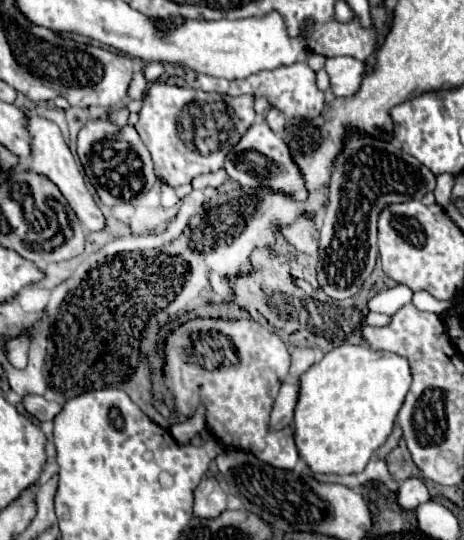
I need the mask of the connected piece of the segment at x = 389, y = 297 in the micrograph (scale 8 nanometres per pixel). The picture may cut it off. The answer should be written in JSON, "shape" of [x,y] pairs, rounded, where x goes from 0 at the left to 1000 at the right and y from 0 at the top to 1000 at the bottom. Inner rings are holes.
{"shape":[[[853,528],[845,535],[828,535],[815,546],[806,546],[793,557],[793,572],[832,580],[832,583],[849,583],[862,569],[871,569],[879,561],[888,561],[888,539],[871,528]]]}

